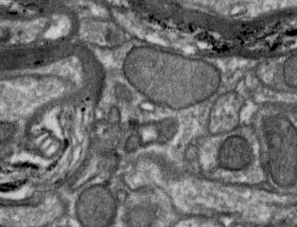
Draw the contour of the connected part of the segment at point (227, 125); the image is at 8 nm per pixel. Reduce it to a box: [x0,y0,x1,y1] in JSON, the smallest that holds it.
[208,91,244,134]

